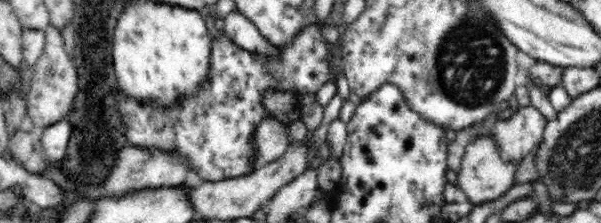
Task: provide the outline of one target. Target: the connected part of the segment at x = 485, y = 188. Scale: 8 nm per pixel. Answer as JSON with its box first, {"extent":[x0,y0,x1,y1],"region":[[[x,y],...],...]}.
{"extent":[457,133,519,205],"region":[[[490,133],[487,136],[479,136],[475,141],[465,147],[461,169],[457,173],[457,186],[465,193],[468,202],[481,205],[485,202],[497,200],[504,195],[513,185],[519,171],[519,164],[503,160],[499,153],[498,144]]]}

